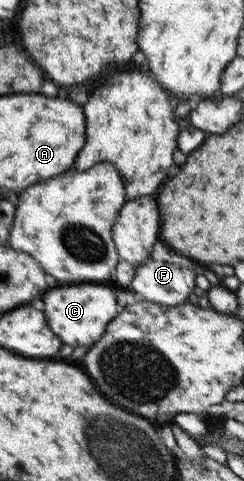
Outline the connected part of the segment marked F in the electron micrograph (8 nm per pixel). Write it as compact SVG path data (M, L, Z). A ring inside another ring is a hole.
M155 242L146 260L135 266L129 289L136 294L136 297L158 303L158 306L172 308L172 306L186 304L188 303L188 296L198 292L194 284L195 266L196 262L192 264L190 260L174 254L168 246L164 246L164 243Z

